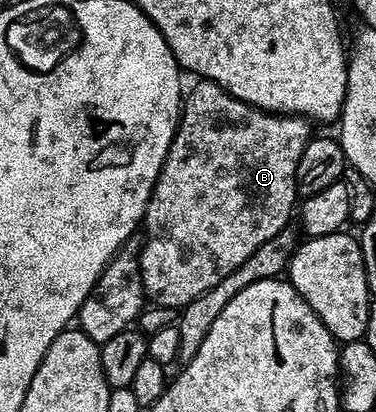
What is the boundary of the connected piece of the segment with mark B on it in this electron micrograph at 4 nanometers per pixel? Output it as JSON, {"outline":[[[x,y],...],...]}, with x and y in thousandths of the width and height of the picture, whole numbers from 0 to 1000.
{"outline":[[[524,194],[516,201],[505,218],[500,211],[489,231],[481,291],[471,299],[471,325],[444,369],[444,388],[423,417],[418,444],[402,466],[402,485],[386,507],[380,558],[396,566],[396,580],[391,575],[383,580],[375,602],[375,667],[388,726],[420,743],[479,748],[495,743],[508,728],[540,718],[540,709],[572,699],[572,689],[582,689],[593,670],[614,670],[614,660],[625,660],[625,650],[636,650],[636,641],[646,641],[646,631],[657,631],[657,621],[668,621],[678,602],[710,592],[710,583],[721,583],[742,561],[771,546],[769,527],[777,519],[782,527],[785,502],[795,490],[785,447],[785,408],[795,408],[795,379],[806,379],[806,359],[816,359],[827,333],[827,318],[822,318],[827,306],[814,289],[774,277],[715,277],[707,267],[662,257],[646,243],[614,233],[590,209],[569,199]]]}

